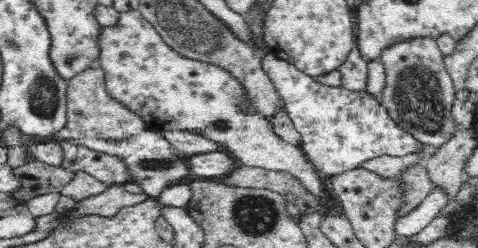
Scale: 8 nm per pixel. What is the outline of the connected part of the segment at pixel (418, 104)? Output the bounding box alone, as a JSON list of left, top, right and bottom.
[378,36,459,149]

